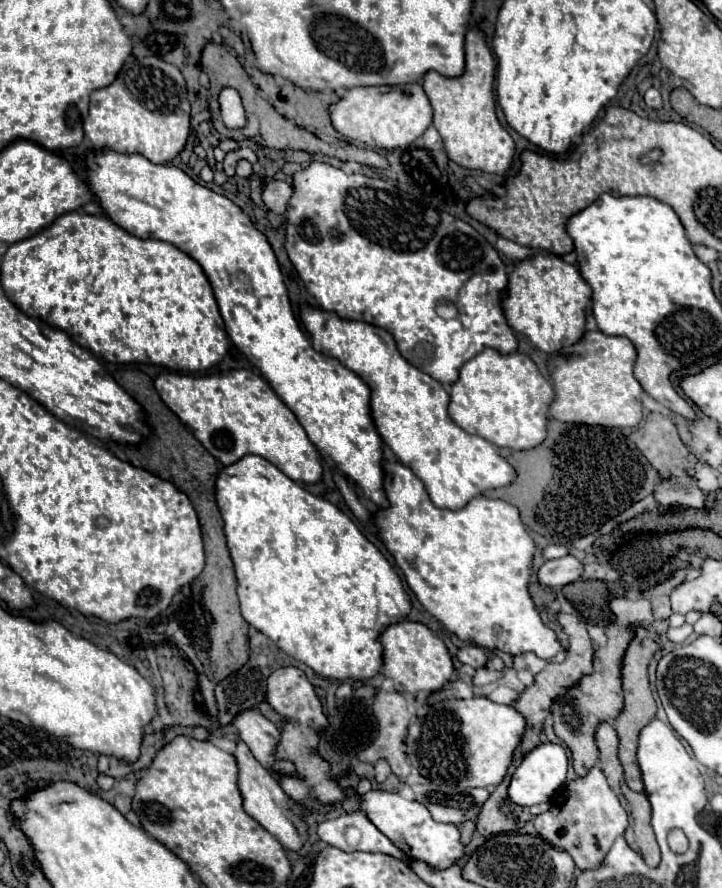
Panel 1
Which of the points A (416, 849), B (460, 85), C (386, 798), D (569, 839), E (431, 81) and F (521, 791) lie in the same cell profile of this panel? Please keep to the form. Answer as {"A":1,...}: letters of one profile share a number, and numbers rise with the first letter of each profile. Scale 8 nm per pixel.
{"A":1,"B":2,"C":1,"D":3,"E":2,"F":4}

